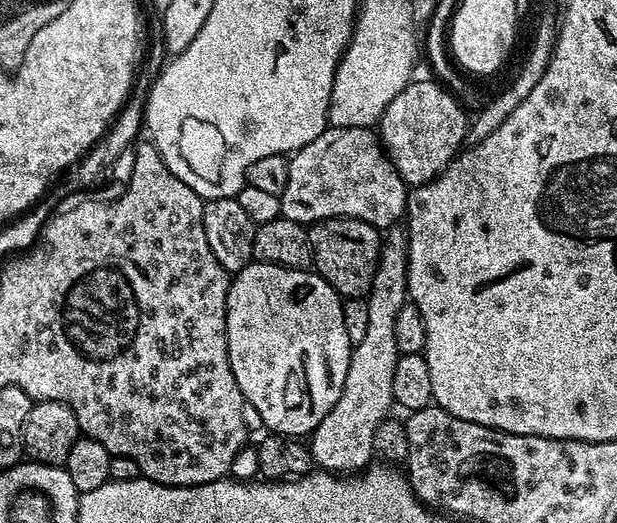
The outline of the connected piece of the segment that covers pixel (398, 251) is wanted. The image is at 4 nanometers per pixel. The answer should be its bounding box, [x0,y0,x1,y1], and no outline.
[308,228,410,476]

